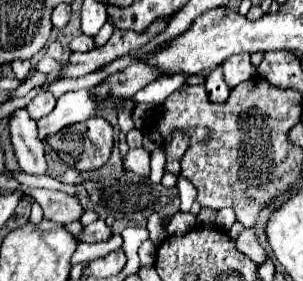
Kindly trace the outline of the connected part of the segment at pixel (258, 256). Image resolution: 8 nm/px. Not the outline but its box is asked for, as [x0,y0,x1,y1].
[236,229,266,265]

